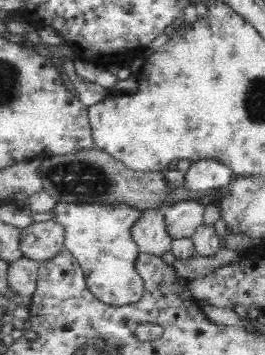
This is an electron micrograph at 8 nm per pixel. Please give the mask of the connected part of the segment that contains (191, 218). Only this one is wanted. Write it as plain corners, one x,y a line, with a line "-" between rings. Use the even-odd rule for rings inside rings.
193,199
166,206
163,212
169,235
173,238
191,237
203,223
205,207

